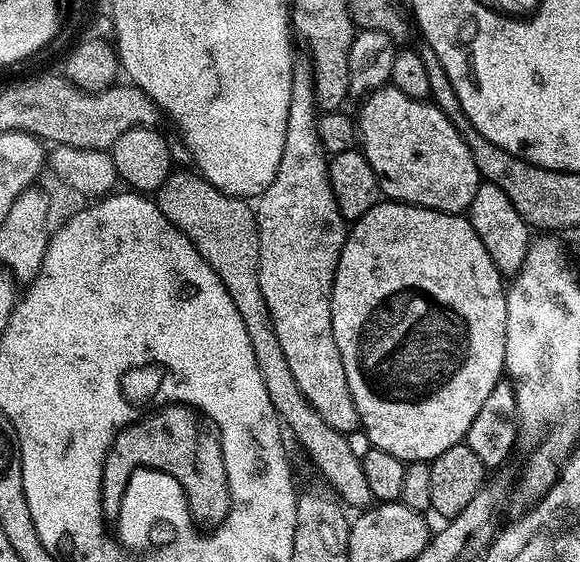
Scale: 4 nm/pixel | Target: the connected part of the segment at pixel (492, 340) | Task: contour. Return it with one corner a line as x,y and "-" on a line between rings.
386,199
349,226
334,276
332,331
336,335
336,347
340,347
340,359
344,359
344,375
348,375
348,391
352,391
352,403
356,403
358,424
361,432
366,432
373,448
388,451
388,455
396,455
396,459
407,463
431,462
444,455
448,447
465,442
468,427
472,427
472,419
476,419
492,387
496,387
496,383
504,377
508,331
506,291
504,274
496,267
496,263
492,263
492,255
484,251
484,243
480,243
480,235
476,235
469,216
441,213
435,209
422,209
418,205
404,205
401,201

